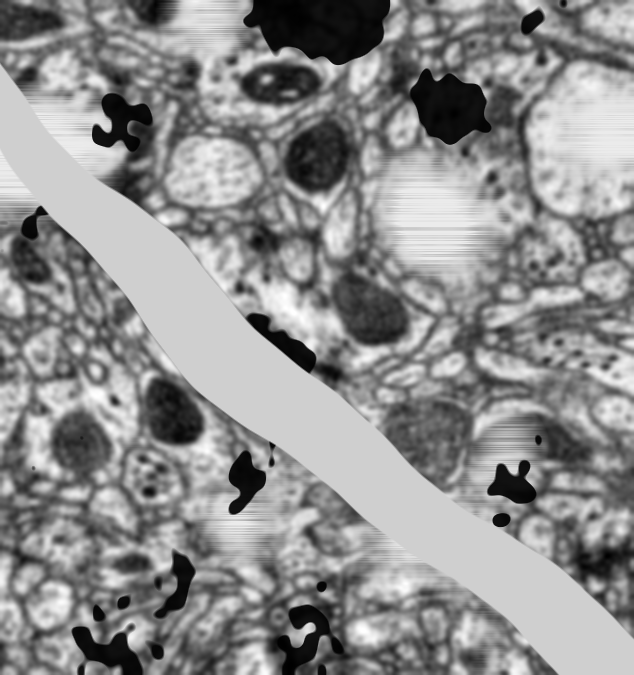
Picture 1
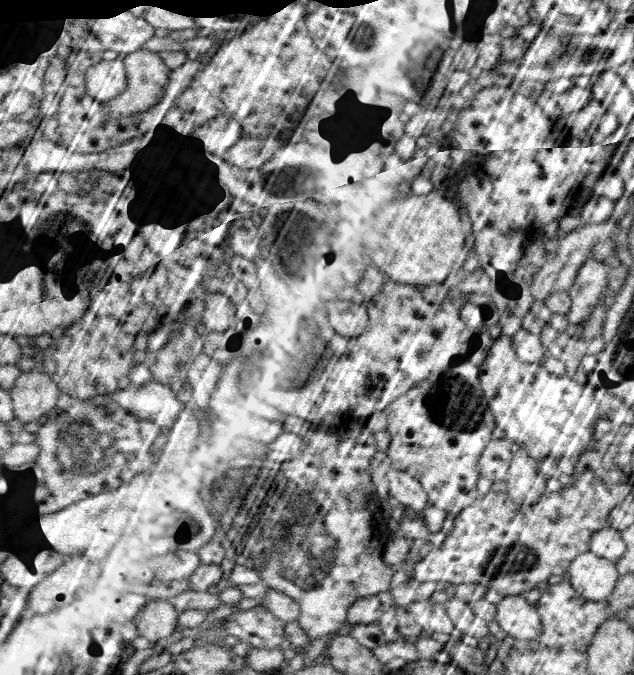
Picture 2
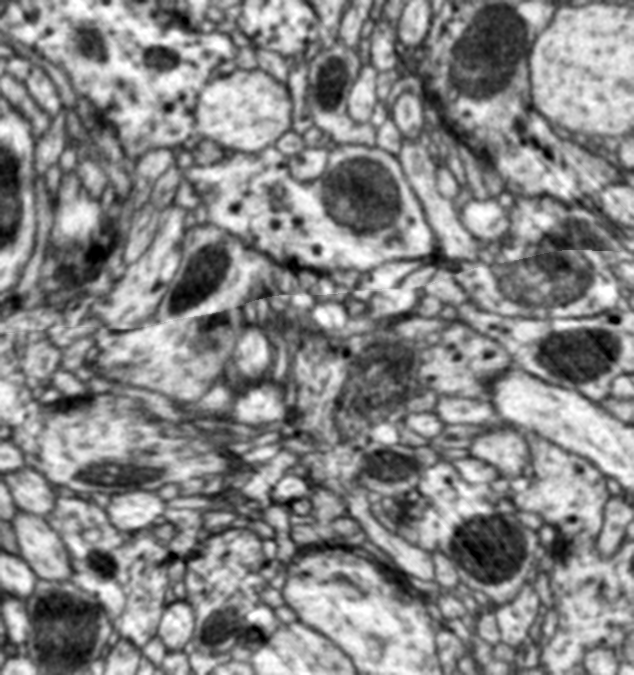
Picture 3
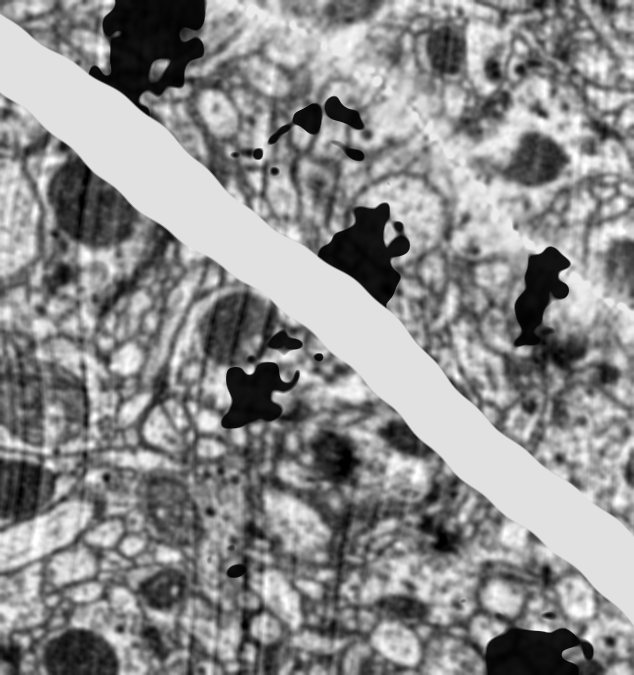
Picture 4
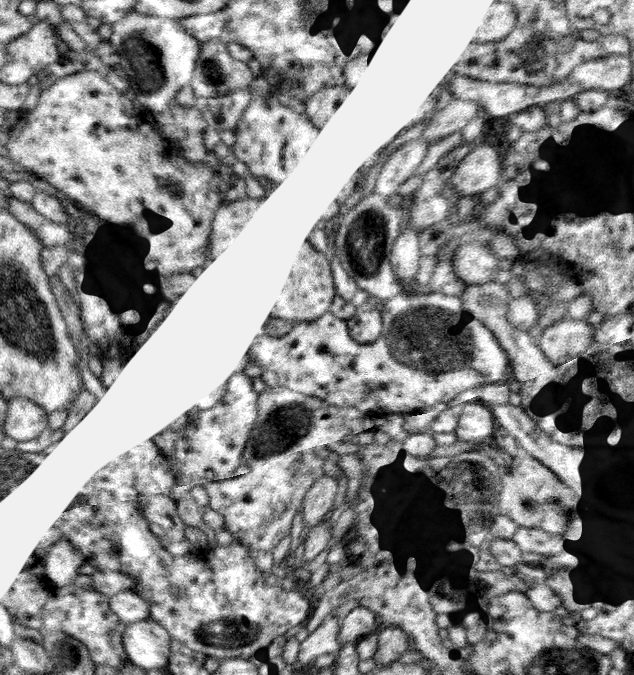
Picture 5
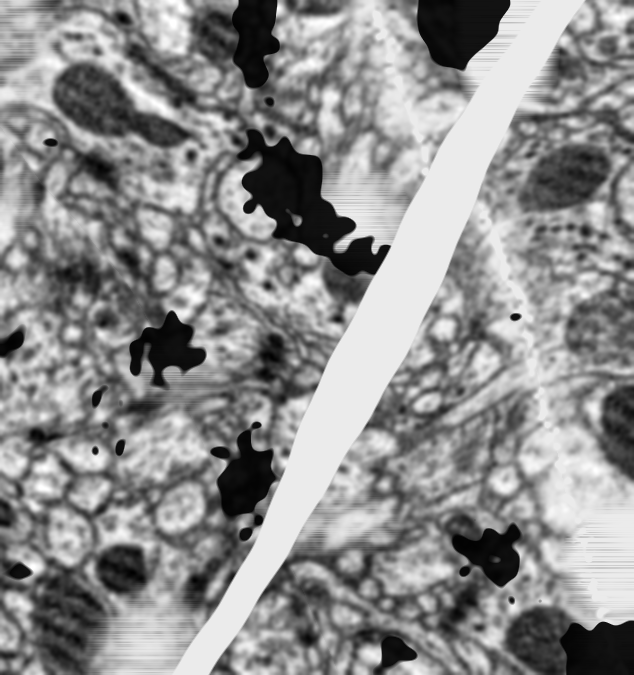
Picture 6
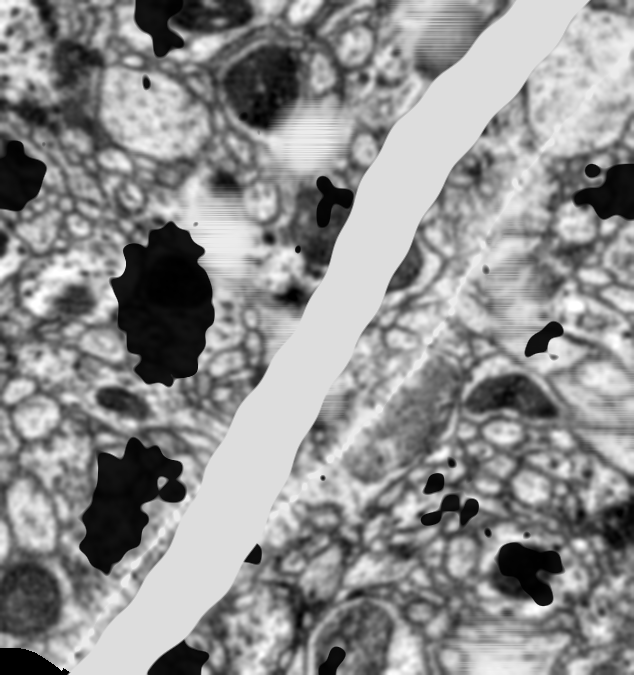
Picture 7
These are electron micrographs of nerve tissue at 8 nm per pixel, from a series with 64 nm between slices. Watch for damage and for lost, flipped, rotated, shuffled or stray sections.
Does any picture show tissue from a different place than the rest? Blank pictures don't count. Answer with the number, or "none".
none

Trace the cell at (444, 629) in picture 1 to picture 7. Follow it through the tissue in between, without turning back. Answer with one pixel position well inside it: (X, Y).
(461, 547)

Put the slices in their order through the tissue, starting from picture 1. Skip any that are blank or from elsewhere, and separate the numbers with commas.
1, 7, 2, 5, 3, 4, 6

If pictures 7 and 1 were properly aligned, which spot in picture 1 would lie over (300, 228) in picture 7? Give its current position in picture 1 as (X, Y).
(335, 297)

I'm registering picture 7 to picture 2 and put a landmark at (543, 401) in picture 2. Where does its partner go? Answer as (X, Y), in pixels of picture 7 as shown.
(78, 271)

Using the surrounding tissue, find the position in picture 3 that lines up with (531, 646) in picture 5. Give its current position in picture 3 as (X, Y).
(461, 517)

